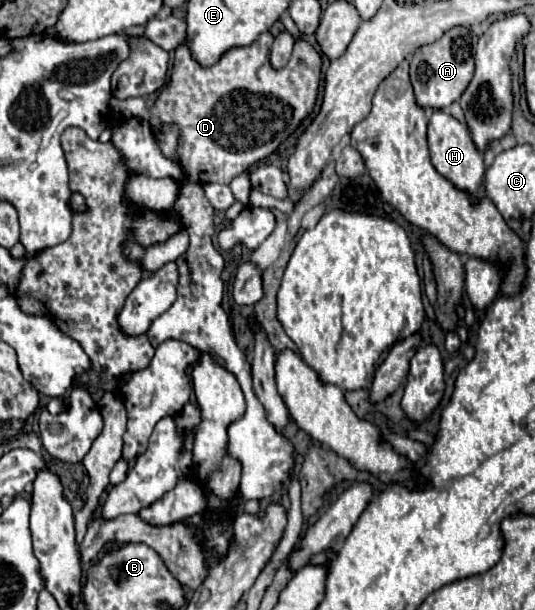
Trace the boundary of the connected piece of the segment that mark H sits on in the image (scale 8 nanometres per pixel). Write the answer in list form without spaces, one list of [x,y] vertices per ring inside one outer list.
[[[435,111],[431,121],[429,121],[429,151],[431,151],[433,167],[447,181],[451,181],[457,189],[465,191],[471,199],[481,197],[483,179],[485,179],[485,173],[487,173],[487,163],[483,161],[483,153],[475,147],[471,133],[465,125],[461,125],[455,117],[451,117],[443,111]]]

